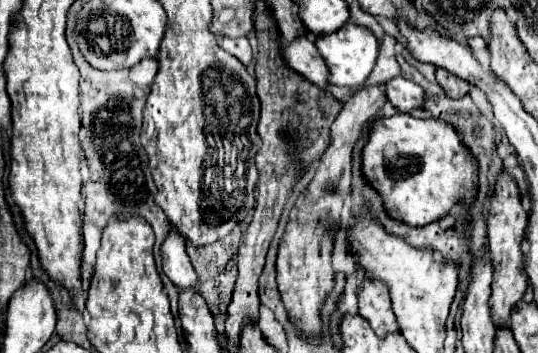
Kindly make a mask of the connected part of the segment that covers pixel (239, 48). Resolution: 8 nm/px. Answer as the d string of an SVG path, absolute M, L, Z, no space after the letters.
M217 35L218 45L228 51L230 55L234 55L244 67L248 67L252 63L252 47L247 37L230 38L224 35Z

